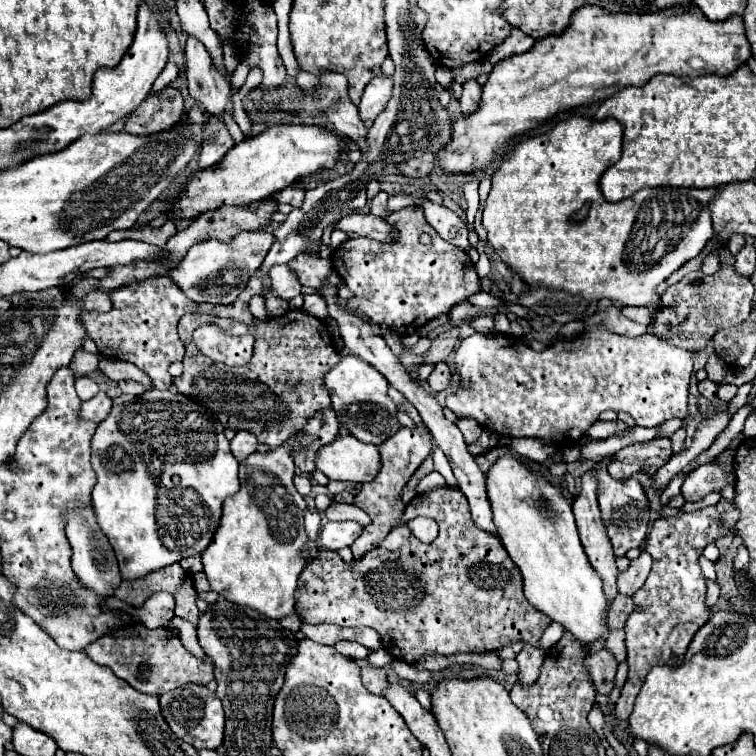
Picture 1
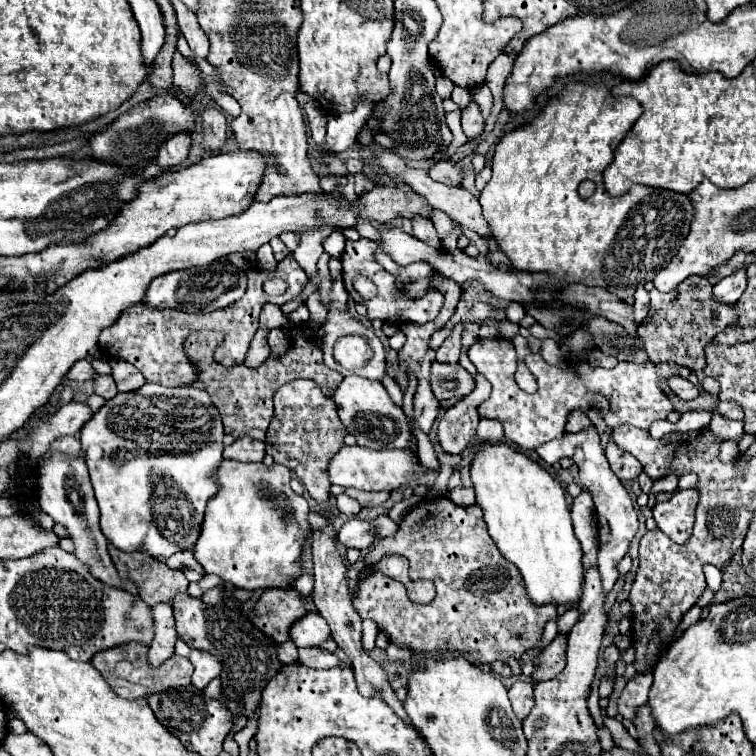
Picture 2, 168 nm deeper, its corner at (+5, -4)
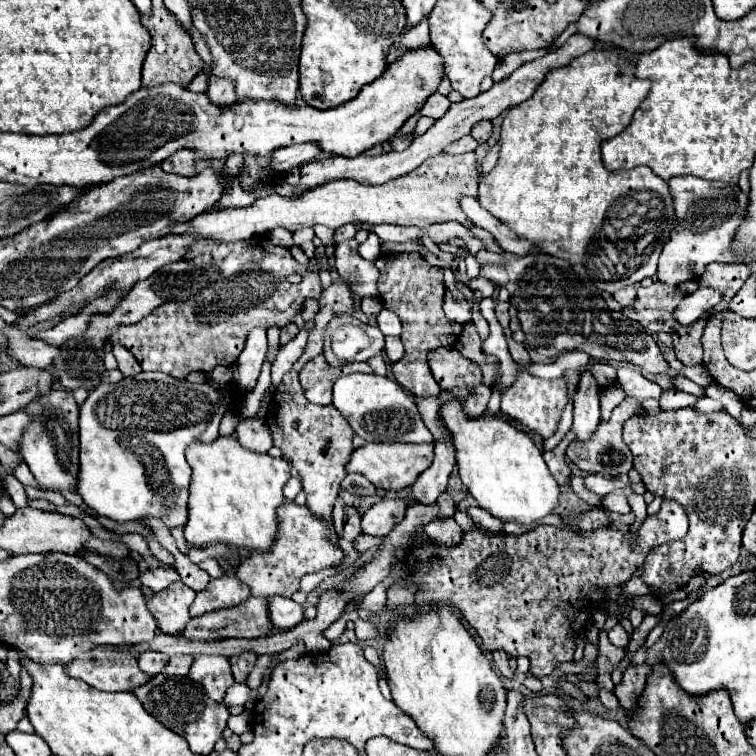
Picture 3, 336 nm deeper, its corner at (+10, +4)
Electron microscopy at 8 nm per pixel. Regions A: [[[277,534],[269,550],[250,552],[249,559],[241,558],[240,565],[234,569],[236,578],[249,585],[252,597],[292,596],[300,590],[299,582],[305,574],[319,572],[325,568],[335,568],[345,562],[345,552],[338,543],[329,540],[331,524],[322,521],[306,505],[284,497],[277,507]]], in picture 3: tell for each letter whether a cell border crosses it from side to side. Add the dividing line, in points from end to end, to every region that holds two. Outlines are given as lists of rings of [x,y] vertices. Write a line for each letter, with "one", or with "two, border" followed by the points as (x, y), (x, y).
A: one

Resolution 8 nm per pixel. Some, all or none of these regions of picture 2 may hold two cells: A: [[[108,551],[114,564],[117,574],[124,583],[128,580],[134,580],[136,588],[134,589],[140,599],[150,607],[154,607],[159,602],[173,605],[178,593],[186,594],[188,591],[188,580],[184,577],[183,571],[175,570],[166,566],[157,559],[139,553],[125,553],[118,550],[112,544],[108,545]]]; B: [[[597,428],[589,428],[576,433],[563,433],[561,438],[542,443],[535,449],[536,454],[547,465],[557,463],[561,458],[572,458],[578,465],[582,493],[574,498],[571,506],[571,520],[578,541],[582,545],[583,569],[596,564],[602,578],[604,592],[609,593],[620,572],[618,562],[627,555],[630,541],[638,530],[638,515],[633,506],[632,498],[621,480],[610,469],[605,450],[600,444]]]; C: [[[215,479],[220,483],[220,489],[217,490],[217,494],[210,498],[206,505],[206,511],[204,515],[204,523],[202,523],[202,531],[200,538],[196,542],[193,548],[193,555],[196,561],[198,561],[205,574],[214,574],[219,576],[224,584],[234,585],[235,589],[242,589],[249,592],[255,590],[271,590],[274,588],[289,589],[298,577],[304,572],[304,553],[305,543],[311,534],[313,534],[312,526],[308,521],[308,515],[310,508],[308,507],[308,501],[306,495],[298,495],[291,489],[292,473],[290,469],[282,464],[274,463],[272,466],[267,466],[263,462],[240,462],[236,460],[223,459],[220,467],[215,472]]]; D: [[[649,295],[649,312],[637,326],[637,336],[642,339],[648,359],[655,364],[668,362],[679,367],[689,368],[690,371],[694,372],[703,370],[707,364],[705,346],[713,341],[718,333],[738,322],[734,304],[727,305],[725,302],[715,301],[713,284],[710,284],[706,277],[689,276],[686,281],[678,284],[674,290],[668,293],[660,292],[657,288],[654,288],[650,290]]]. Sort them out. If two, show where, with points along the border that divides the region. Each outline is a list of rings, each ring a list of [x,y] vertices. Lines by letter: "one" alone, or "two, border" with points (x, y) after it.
A: one
B: two, border (583, 489), (591, 496), (594, 516), (596, 518), (598, 541), (596, 563)
C: one
D: one

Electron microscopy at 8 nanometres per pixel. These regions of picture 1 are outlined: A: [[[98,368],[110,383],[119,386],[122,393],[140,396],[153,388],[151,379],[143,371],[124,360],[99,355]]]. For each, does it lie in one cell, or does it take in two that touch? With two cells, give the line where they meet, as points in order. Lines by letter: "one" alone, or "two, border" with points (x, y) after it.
A: two, border (116, 384), (121, 379), (135, 379), (145, 391)

